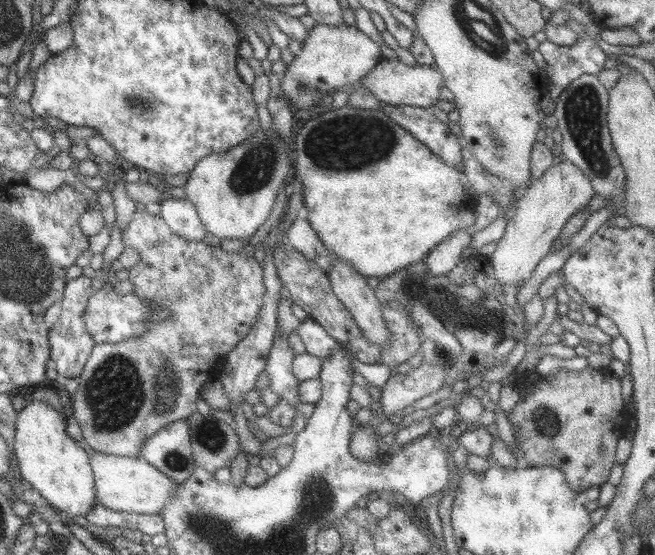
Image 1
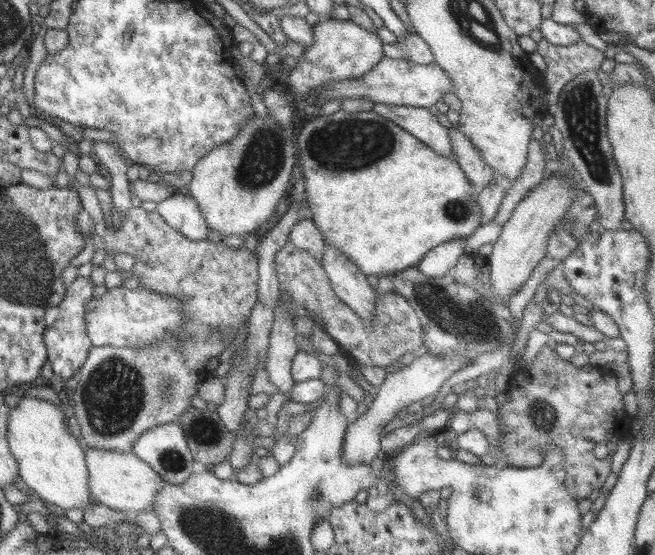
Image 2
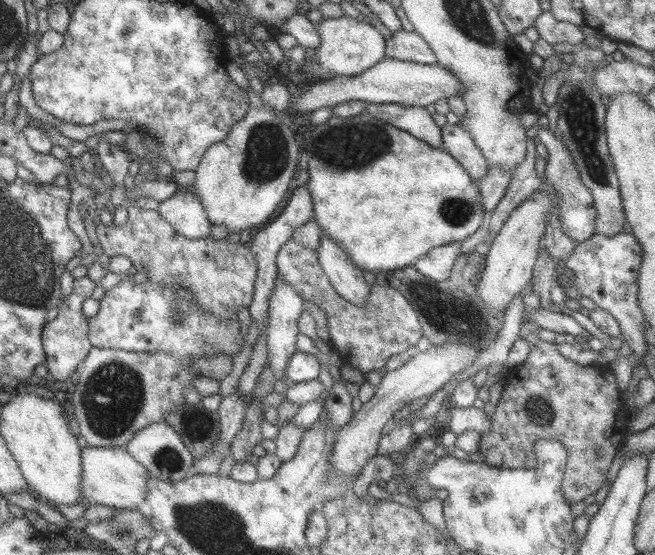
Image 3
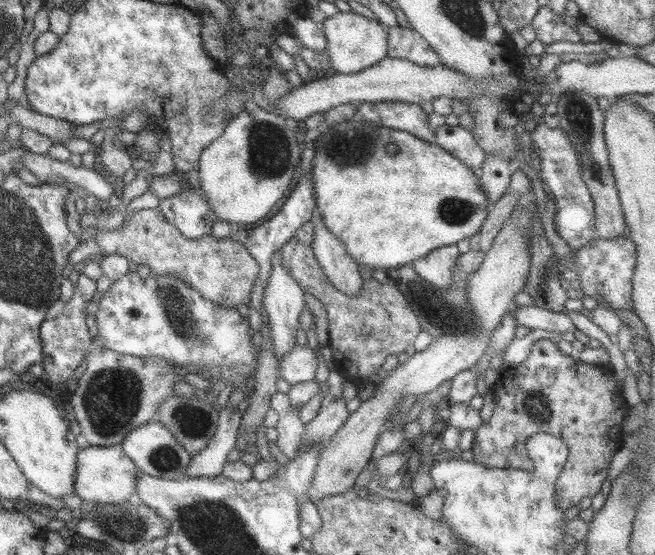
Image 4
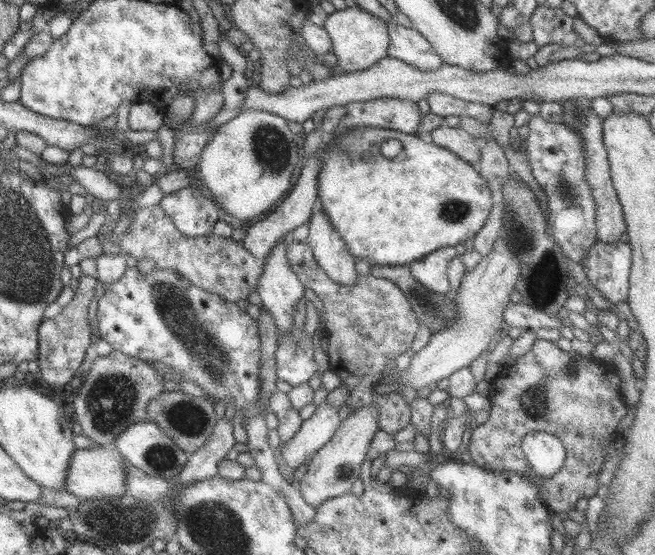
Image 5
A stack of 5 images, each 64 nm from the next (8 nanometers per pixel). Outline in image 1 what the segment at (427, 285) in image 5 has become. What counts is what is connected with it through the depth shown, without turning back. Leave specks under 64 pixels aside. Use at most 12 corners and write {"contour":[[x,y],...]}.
{"contour":[[455,230],[425,256],[431,276],[463,258],[472,230]]}

